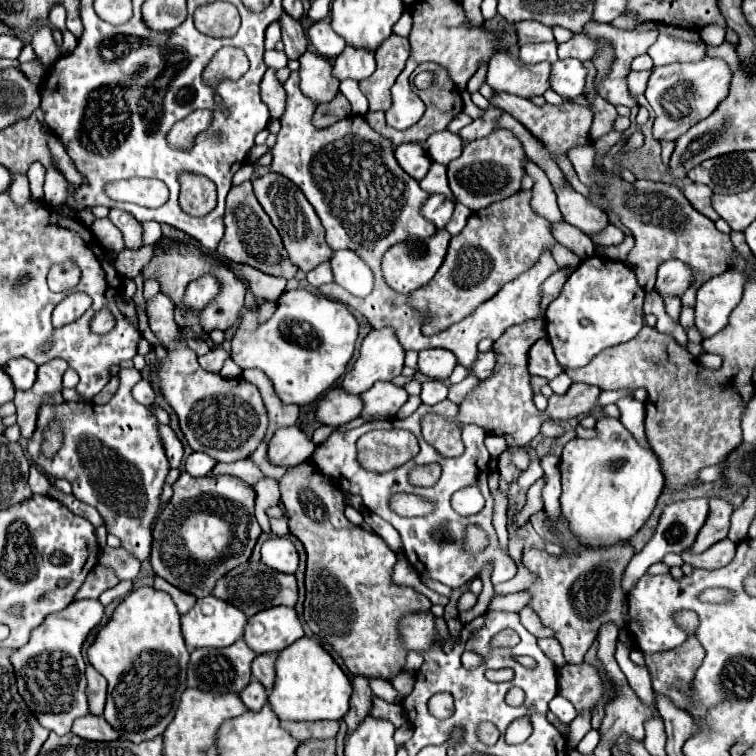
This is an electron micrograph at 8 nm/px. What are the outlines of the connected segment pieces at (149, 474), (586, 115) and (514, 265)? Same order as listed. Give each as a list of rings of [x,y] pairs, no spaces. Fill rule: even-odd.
[[[122,368],[120,388],[104,406],[94,402],[44,404],[38,410],[36,430],[28,440],[26,452],[52,480],[68,480],[72,484],[72,494],[102,514],[108,534],[120,538],[122,548],[134,558],[146,560],[150,556],[152,524],[162,504],[162,486],[170,472],[170,464],[160,444],[156,418],[148,406],[142,406],[130,394],[136,382],[140,382],[140,372],[136,368]],[[52,418],[58,418],[64,426],[64,446],[54,460],[48,460],[40,452],[40,440]]]
[[[496,94],[490,102],[492,102],[492,106],[508,112],[518,122],[522,122],[532,132],[532,136],[542,142],[542,146],[548,150],[552,160],[556,160],[560,154],[568,154],[570,148],[592,144],[590,126],[592,126],[592,116],[594,114],[592,114],[592,110],[586,104],[566,100],[560,106],[552,106],[552,104],[536,106],[536,104],[532,104],[532,100],[518,98],[518,96],[512,96],[512,94]]]
[[[532,190],[518,192],[508,200],[500,200],[484,210],[478,210],[468,218],[466,228],[450,240],[448,256],[436,276],[424,284],[424,288],[416,288],[416,292],[408,294],[408,304],[428,316],[422,324],[424,334],[438,334],[472,314],[506,282],[512,282],[516,276],[532,268],[544,248],[552,250],[560,268],[574,268],[580,264],[580,258],[572,254],[572,250],[554,240],[550,234],[550,222],[532,210],[530,200]]]

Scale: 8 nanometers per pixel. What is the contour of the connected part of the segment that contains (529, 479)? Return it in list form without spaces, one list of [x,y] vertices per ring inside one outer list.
[[[530,448],[530,466],[528,466],[528,470],[524,472],[524,476],[518,478],[520,488],[526,492],[538,478],[542,478],[542,474],[544,474],[544,472],[542,472],[542,468],[540,468],[540,458],[538,458],[536,450]]]

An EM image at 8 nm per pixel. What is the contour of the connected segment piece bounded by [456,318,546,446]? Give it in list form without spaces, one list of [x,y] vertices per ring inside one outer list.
[[[544,318],[526,320],[524,324],[516,324],[504,332],[494,344],[496,366],[490,378],[482,380],[460,404],[456,420],[460,424],[476,424],[486,430],[486,434],[504,436],[508,446],[526,446],[540,432],[542,414],[536,410],[532,402],[532,386],[528,372],[528,350],[538,338],[544,338]]]

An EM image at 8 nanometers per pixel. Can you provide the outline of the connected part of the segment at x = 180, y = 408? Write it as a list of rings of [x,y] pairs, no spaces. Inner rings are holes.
[[[156,294],[156,298],[148,302],[146,312],[150,330],[166,348],[166,358],[158,364],[160,394],[178,414],[180,430],[188,446],[212,456],[216,462],[236,462],[250,456],[268,428],[268,416],[258,388],[244,378],[222,378],[198,364],[196,354],[186,344],[178,342],[180,330],[174,322],[174,304],[166,294]]]

